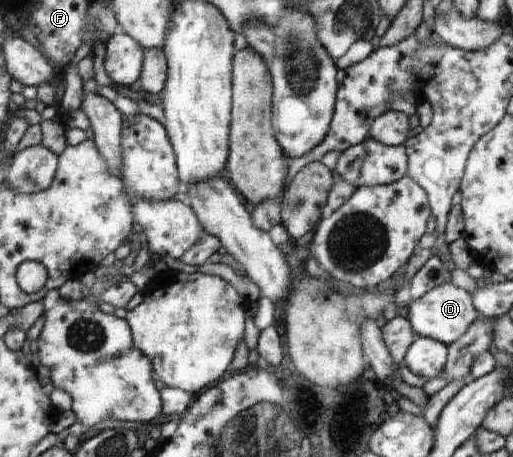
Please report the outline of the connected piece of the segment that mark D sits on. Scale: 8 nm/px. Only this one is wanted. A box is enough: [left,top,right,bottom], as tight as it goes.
[407,281,477,346]

